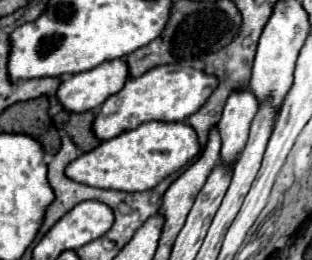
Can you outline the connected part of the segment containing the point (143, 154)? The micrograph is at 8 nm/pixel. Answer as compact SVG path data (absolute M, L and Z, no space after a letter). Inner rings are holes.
M146 122L134 130L126 130L98 148L82 154L68 164L66 176L96 188L112 188L124 192L142 192L154 188L162 178L186 166L200 152L200 142L192 126L186 122Z

